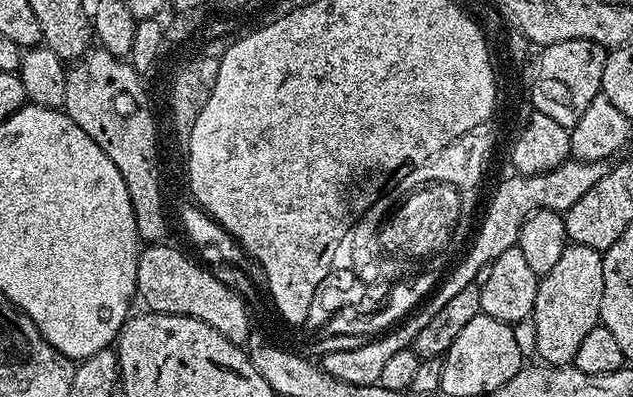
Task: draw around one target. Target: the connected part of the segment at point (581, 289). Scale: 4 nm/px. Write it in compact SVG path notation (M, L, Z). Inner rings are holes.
M566 245L563 256L559 256L551 272L540 275L539 288L535 292L535 308L531 317L539 328L536 357L550 366L570 365L587 332L591 332L591 328L601 321L602 300L602 251Z

